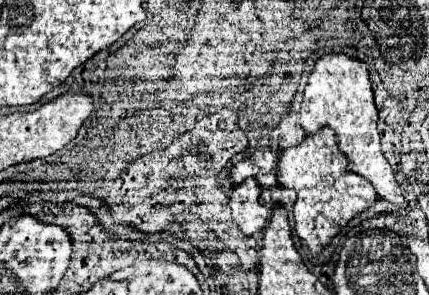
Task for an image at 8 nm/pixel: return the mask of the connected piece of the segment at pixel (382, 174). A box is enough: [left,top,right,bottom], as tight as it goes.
[300,52,402,204]

